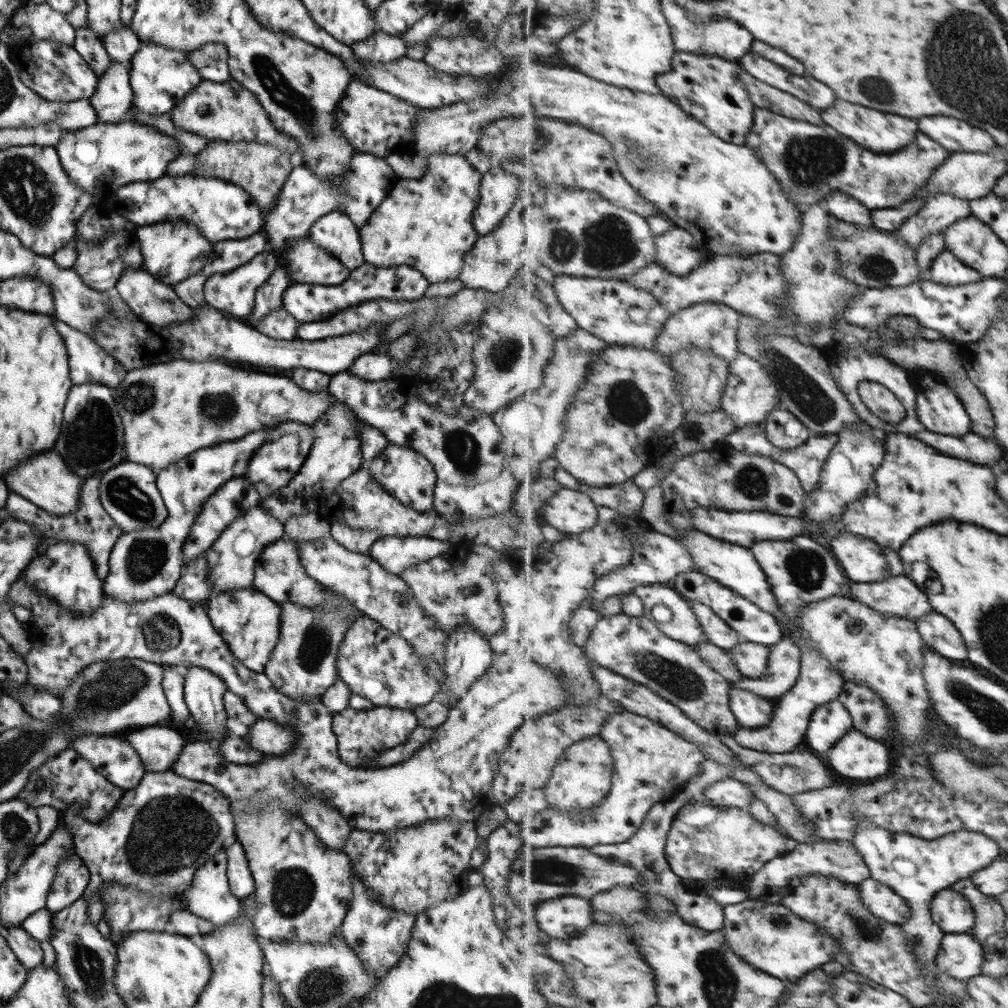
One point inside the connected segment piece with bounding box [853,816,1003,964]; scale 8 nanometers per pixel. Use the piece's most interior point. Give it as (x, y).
(915, 868)

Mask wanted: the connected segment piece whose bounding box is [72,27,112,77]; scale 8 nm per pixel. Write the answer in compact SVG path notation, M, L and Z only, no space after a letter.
M74 28L74 41L72 47L80 57L90 66L90 69L99 77L109 68L112 60L105 52L102 42L89 29Z

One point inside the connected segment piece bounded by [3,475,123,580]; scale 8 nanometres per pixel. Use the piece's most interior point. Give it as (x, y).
(89, 525)

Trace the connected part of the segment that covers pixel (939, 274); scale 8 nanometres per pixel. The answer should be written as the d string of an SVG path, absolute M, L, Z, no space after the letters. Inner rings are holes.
M947 248L933 261L930 280L943 285L967 285L987 280L981 272L967 266L961 258Z

